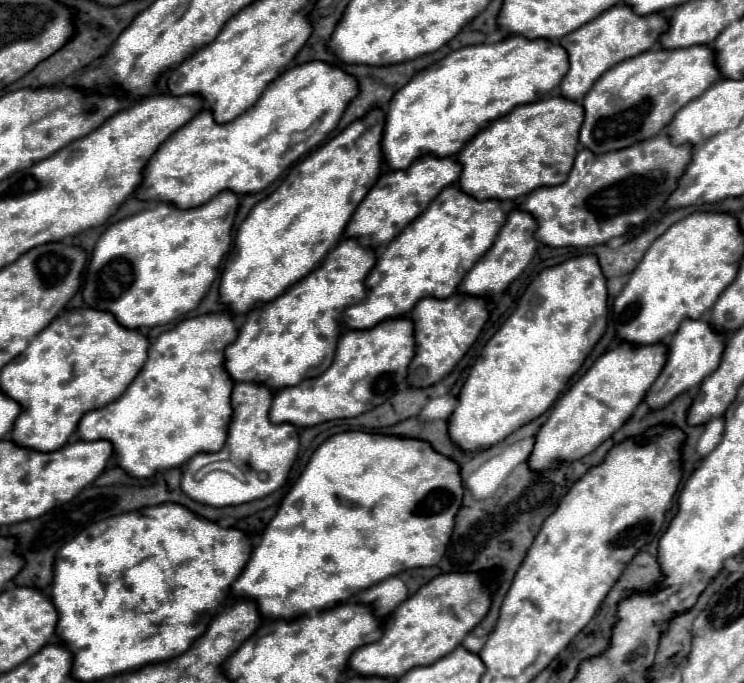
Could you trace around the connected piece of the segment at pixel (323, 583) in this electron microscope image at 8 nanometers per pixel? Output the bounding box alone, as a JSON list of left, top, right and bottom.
[232,432,464,618]

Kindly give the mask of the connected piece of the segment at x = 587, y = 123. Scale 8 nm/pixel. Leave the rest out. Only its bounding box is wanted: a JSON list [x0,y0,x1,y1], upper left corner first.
[580,44,718,154]

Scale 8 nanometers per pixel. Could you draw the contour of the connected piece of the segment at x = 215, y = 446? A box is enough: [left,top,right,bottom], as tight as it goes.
[78,310,238,478]

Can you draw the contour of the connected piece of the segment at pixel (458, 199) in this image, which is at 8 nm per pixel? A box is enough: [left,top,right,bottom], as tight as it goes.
[344,186,506,330]

